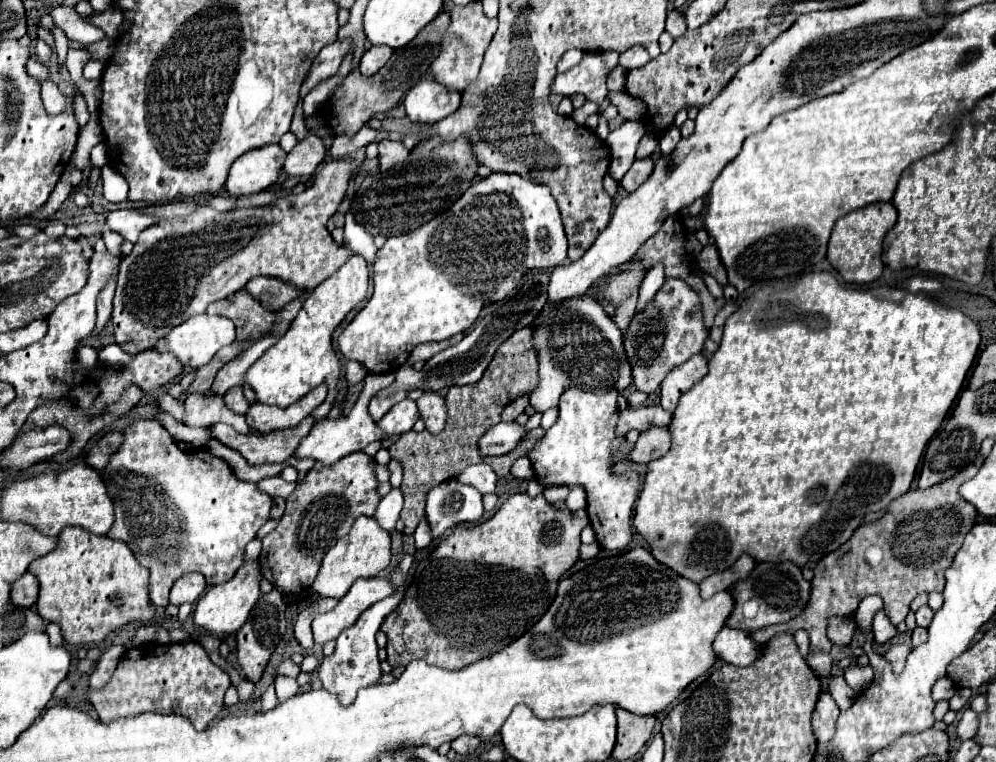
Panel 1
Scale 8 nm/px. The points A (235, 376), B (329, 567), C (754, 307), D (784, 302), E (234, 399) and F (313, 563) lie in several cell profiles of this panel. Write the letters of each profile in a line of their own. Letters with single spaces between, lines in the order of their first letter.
A
B
C D
E
F

